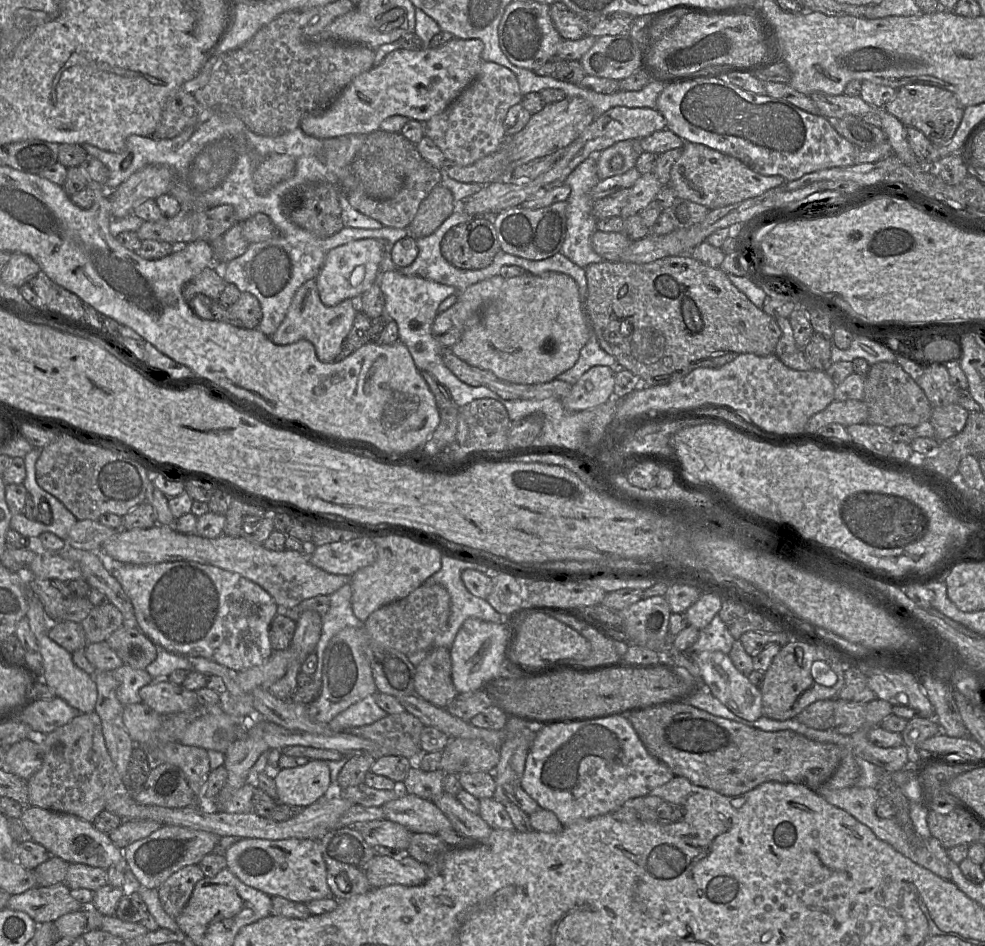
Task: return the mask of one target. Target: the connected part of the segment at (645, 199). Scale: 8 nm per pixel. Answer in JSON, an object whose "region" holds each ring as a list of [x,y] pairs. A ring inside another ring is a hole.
{"region":[[[654,173],[641,175],[630,188],[628,202],[622,209],[620,217],[625,220],[639,214],[651,201],[655,200],[656,195],[662,188],[663,185]]]}

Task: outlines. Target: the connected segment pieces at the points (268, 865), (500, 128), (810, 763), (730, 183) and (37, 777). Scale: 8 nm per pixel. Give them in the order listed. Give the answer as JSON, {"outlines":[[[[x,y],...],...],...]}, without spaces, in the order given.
{"outlines":[[[[242,838],[227,850],[224,857],[227,861],[226,868],[244,884],[271,897],[281,896],[291,901],[308,903],[333,896],[327,883],[327,867],[319,841],[299,838]]],[[[482,61],[476,78],[441,113],[423,123],[424,135],[442,151],[447,160],[469,166],[495,152],[505,137],[504,119],[509,108],[522,101],[517,77],[495,62]]],[[[678,701],[673,703],[662,703],[660,705],[654,705],[642,709],[635,709],[628,713],[617,713],[625,715],[629,720],[639,738],[643,742],[645,748],[654,758],[665,764],[675,776],[682,776],[687,778],[692,784],[712,789],[724,796],[734,796],[744,794],[752,789],[755,789],[759,785],[765,782],[779,782],[779,783],[795,783],[805,785],[811,790],[817,791],[825,782],[827,782],[837,770],[839,763],[843,757],[844,746],[839,746],[833,743],[822,743],[811,740],[806,736],[799,734],[792,730],[780,730],[775,732],[768,732],[758,728],[746,726],[744,724],[712,715],[705,710],[694,707],[690,704],[679,703]]],[[[685,142],[682,149],[681,156],[672,165],[669,185],[678,198],[704,205],[710,210],[758,196],[786,182],[783,176],[761,175],[739,159],[703,144]]],[[[95,711],[80,713],[54,731],[48,734],[38,734],[38,742],[42,744],[44,759],[41,768],[27,780],[30,806],[72,814],[93,822],[100,812],[106,810],[106,801],[123,791],[123,779],[117,772],[107,750],[101,719]]]]}

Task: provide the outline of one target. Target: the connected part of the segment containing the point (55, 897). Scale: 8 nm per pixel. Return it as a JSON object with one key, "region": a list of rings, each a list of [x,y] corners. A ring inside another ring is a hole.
{"region":[[[63,882],[52,886],[33,887],[11,895],[5,908],[27,913],[36,923],[54,922],[59,917],[83,908]]]}

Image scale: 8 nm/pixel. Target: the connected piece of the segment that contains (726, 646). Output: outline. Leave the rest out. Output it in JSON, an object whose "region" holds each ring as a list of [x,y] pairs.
{"region":[[[718,613],[708,626],[700,630],[697,641],[684,652],[689,656],[690,653],[702,651],[721,651],[729,654],[735,640]]]}

